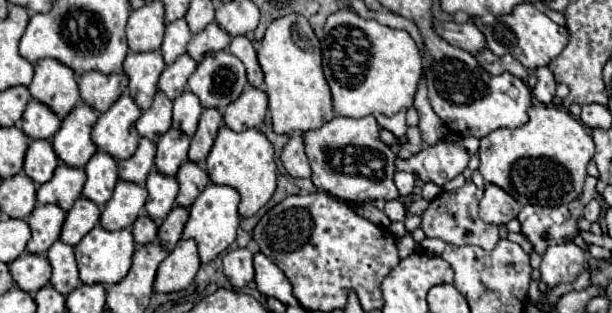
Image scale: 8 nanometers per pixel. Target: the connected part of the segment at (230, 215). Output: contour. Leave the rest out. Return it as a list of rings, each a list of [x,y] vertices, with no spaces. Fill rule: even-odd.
[[[211,183],[189,207],[189,219],[183,229],[183,239],[193,239],[197,243],[201,265],[207,265],[209,261],[213,261],[219,253],[223,253],[235,241],[237,227],[241,221],[237,213],[237,203],[239,203],[237,191],[233,191],[231,187],[217,187]]]

